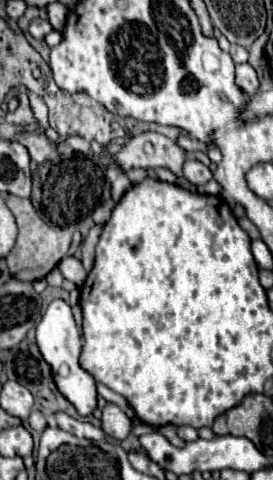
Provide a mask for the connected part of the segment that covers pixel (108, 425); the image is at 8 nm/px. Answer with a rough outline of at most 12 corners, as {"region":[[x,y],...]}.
{"region":[[115,403],[101,411],[103,431],[125,439],[131,433],[131,419]]}

